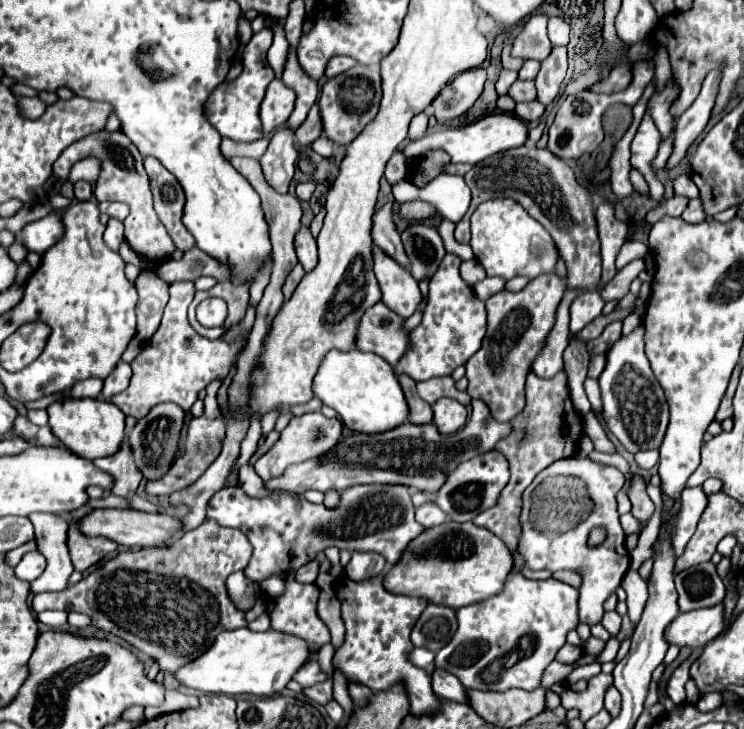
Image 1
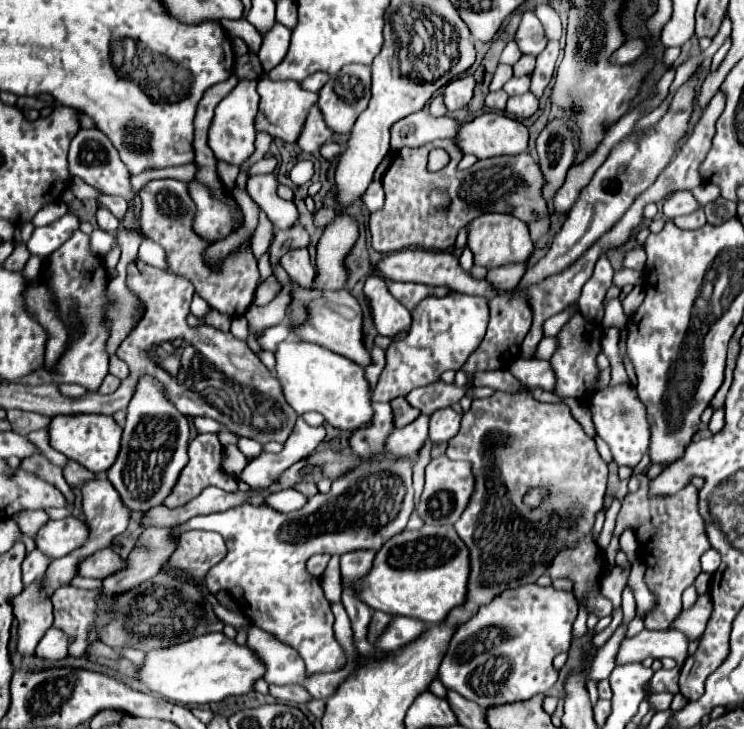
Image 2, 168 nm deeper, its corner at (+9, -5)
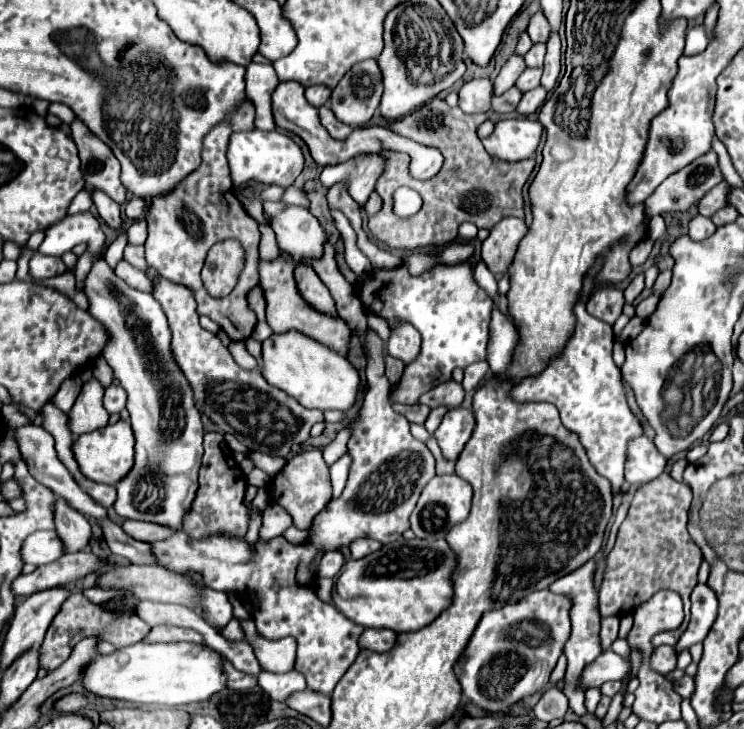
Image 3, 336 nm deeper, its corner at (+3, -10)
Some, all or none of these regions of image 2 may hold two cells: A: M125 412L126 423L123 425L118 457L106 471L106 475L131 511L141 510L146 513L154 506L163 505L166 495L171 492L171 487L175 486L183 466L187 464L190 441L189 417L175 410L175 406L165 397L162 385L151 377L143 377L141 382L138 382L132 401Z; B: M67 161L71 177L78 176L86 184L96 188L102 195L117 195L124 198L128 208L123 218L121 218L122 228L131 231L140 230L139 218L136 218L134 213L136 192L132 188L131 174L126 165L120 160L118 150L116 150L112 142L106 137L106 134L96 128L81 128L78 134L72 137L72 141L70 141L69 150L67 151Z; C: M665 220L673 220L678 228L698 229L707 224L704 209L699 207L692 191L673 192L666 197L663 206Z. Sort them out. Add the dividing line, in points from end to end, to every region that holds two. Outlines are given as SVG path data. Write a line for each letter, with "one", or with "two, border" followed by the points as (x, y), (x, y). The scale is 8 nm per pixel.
A: one
B: one
C: two, border (698, 206), (695, 210), (677, 215), (672, 219)

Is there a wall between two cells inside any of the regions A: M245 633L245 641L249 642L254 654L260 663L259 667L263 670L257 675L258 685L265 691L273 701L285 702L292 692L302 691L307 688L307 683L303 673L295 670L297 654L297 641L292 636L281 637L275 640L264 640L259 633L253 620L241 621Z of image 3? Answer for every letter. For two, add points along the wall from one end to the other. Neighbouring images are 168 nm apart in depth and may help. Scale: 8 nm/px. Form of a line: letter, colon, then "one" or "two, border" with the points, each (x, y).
A: two, border (263, 670), (267, 669), (279, 673), (294, 670)

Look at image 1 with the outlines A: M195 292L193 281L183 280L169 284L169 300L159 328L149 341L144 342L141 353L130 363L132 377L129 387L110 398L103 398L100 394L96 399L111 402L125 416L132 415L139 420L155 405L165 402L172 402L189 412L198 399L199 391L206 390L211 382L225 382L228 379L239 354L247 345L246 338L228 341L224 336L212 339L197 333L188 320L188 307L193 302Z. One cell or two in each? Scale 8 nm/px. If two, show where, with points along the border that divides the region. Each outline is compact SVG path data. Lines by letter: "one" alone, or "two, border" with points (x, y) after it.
A: one

